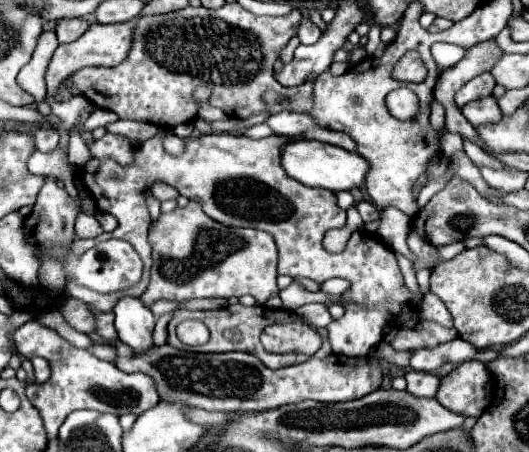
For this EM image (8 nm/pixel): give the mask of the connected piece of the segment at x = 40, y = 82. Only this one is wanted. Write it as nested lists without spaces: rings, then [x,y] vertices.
[[[44,31],[42,39],[38,39],[38,47],[32,55],[32,61],[18,73],[18,85],[26,89],[28,93],[32,93],[36,103],[40,103],[46,97],[44,75],[46,75],[46,67],[56,47],[58,47],[58,39],[54,31]]]

